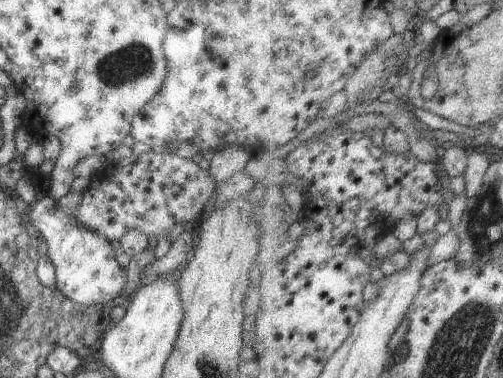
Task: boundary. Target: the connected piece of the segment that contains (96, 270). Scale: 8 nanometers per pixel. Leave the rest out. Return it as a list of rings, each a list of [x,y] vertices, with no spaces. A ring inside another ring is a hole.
[[[44,196],[33,201],[27,221],[47,243],[47,255],[55,268],[54,286],[71,301],[81,305],[107,303],[119,295],[128,282],[127,268],[118,266],[109,241],[79,225],[73,215],[58,210],[56,200]]]

